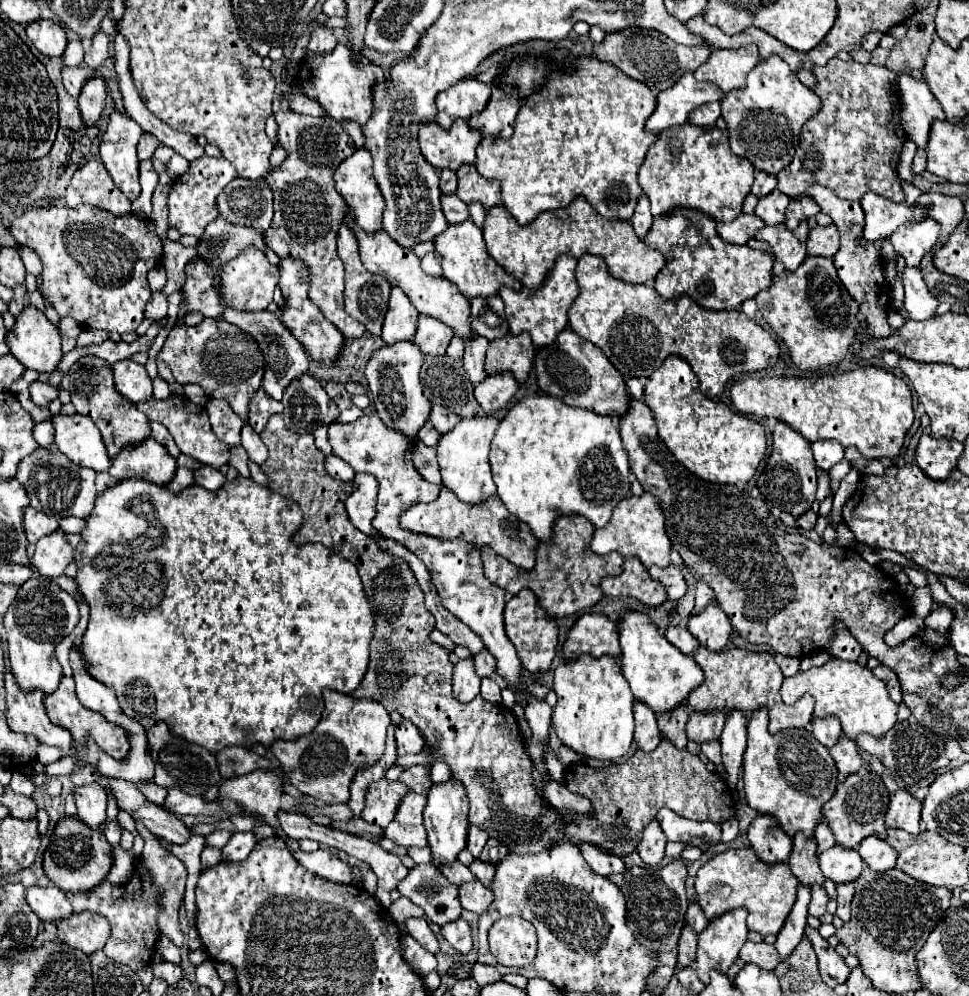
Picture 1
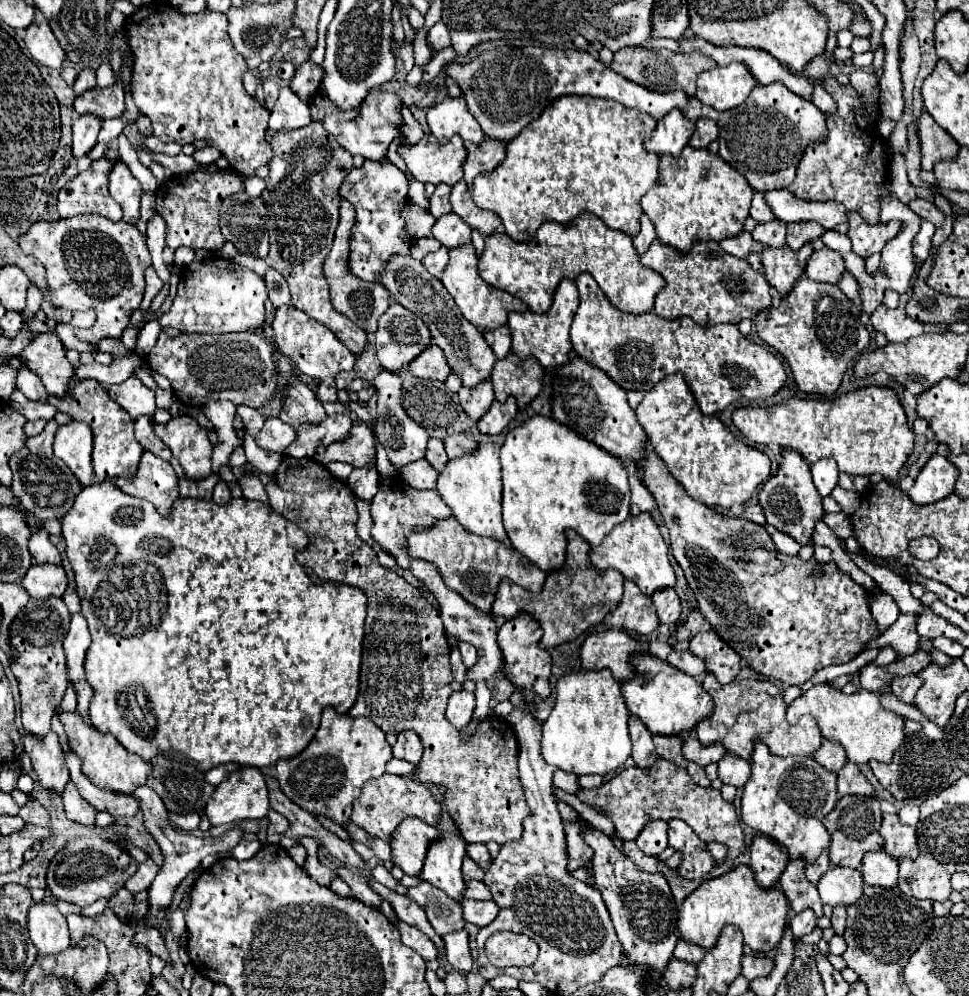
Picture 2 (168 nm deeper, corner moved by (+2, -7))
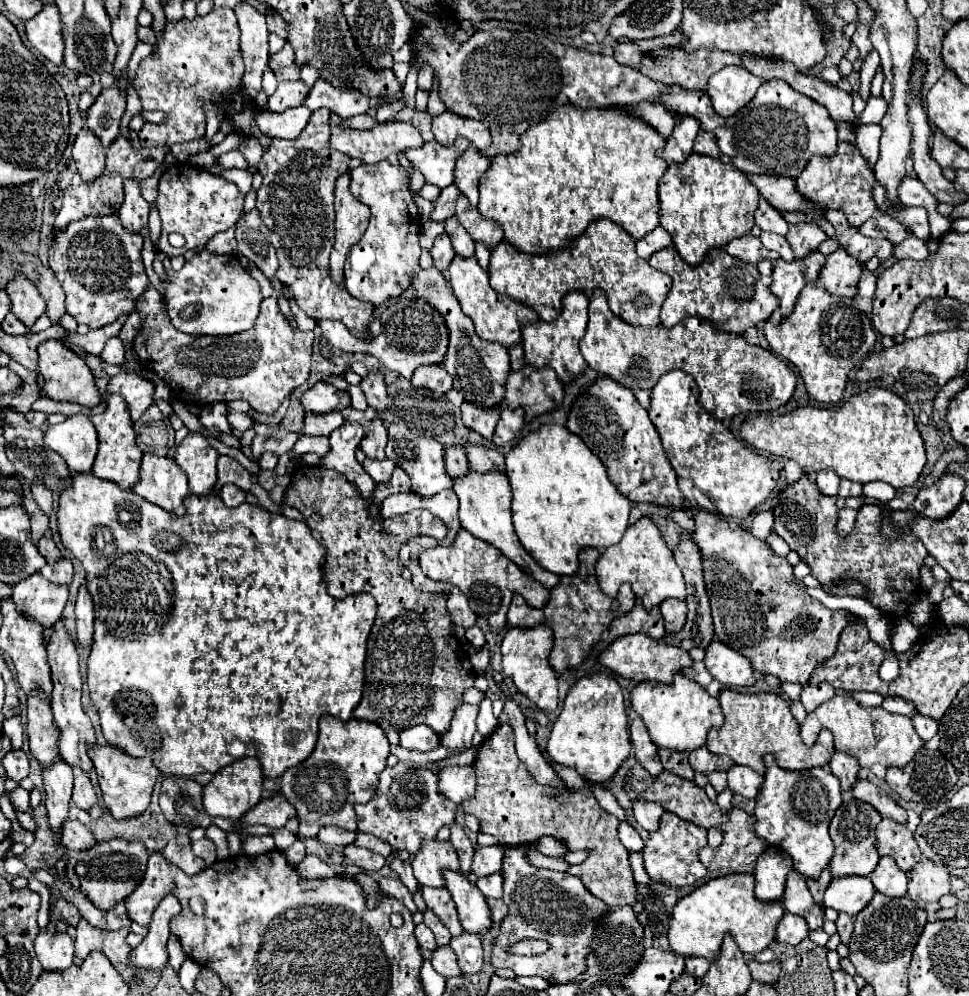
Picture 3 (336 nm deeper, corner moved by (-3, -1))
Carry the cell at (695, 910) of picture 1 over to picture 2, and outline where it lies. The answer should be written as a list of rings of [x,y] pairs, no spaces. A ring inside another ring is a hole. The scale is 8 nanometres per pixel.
[[[679,942],[673,956],[677,960],[683,960],[683,962],[689,962],[689,964],[699,964],[705,956],[705,952],[699,948],[699,946],[693,946],[693,944],[687,944],[687,942]]]

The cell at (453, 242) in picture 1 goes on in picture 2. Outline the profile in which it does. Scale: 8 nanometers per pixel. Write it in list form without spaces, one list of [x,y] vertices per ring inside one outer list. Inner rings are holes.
[[[465,244],[463,248],[449,250],[449,264],[445,272],[441,274],[441,282],[447,288],[447,292],[453,296],[455,304],[463,312],[463,316],[481,332],[489,332],[495,328],[501,328],[507,324],[507,314],[509,312],[527,312],[527,306],[517,300],[515,296],[491,288],[477,272],[477,254],[473,244]]]

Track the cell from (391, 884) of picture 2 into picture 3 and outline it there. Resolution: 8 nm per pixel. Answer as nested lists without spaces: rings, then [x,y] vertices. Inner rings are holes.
[[[380,878],[380,888],[386,892],[386,894],[390,894],[392,898],[396,898],[396,900],[400,900],[410,912],[416,912],[418,908],[416,908],[416,904],[414,904],[414,900],[412,900],[412,894],[410,894],[410,890],[404,886],[404,882],[400,880],[400,878]]]

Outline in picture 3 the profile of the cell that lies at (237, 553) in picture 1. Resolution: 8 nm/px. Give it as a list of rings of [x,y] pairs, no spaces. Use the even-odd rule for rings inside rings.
[[[94,474],[72,476],[72,488],[62,492],[58,506],[58,532],[62,544],[82,562],[86,570],[88,592],[94,600],[94,644],[88,656],[88,688],[92,704],[100,714],[100,724],[104,738],[126,750],[130,756],[148,756],[154,760],[156,768],[166,776],[196,776],[202,772],[218,772],[220,768],[232,764],[228,746],[232,740],[246,744],[246,756],[254,756],[262,762],[264,776],[282,776],[286,768],[300,764],[316,746],[318,718],[322,714],[332,714],[340,720],[348,720],[352,710],[362,698],[364,686],[364,660],[366,642],[376,616],[376,600],[372,594],[354,594],[354,598],[336,600],[326,592],[322,584],[322,558],[324,544],[312,536],[312,530],[300,522],[290,520],[282,514],[268,512],[258,504],[240,504],[236,508],[224,506],[222,498],[216,494],[184,498],[186,514],[174,518],[166,510],[152,502],[146,502],[132,490],[120,490],[114,482],[104,482]]]

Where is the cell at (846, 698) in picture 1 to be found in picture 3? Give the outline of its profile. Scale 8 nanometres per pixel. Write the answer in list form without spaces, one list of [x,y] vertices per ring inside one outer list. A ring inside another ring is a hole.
[[[836,694],[832,700],[826,700],[816,710],[808,712],[806,720],[800,724],[800,736],[810,746],[822,728],[828,728],[834,734],[834,746],[838,752],[854,756],[858,764],[866,768],[872,768],[874,764],[882,764],[884,768],[906,766],[924,744],[910,718],[886,712],[880,706],[866,708],[848,694]]]

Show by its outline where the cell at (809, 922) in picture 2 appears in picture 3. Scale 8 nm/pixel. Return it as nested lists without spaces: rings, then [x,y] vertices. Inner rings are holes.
[[[784,914],[784,918],[780,920],[778,924],[778,930],[776,930],[776,940],[778,942],[784,942],[784,944],[790,944],[790,946],[796,946],[798,942],[802,942],[804,938],[808,938],[808,924],[804,922],[804,918],[796,916],[796,914]]]

